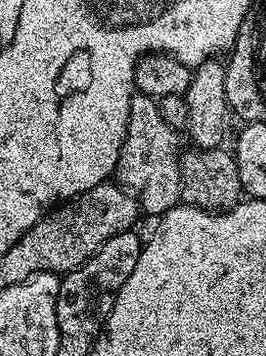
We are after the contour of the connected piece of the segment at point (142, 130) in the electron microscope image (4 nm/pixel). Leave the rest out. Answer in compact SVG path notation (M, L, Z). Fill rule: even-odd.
M138 92L131 99L131 111L127 119L127 135L123 139L121 154L117 160L116 180L124 188L128 189L137 199L137 203L142 214L154 213L160 215L167 210L173 209L181 201L181 155L182 150L177 149L178 130L171 127L171 123L163 120L163 115L159 115L159 107L154 98L147 94Z

